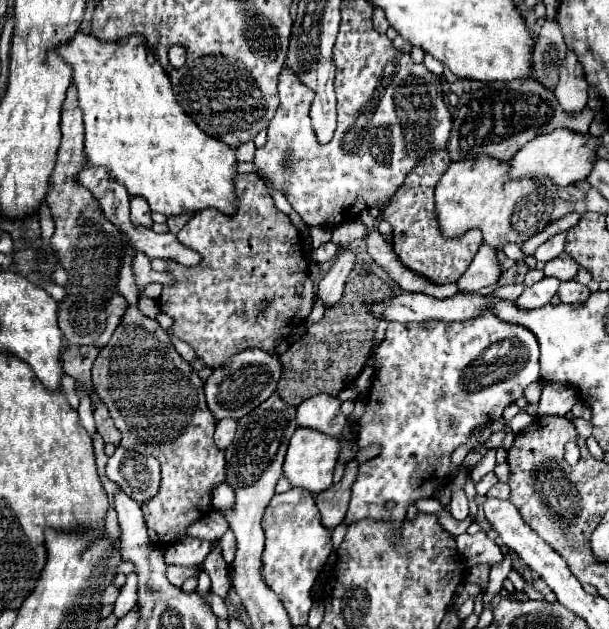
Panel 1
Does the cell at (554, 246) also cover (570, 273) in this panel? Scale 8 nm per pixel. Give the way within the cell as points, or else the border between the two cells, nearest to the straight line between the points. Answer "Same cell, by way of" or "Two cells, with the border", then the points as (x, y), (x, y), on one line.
Two cells, with the border (541, 266), (543, 264), (546, 264), (548, 261), (552, 261), (552, 259), (559, 257), (564, 252)

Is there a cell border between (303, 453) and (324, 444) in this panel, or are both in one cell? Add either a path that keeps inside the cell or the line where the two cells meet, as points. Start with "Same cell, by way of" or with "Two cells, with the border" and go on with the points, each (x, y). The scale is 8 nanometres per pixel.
Same cell, by way of (316, 454)

